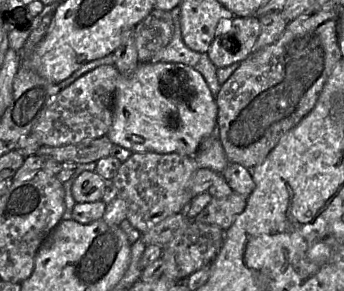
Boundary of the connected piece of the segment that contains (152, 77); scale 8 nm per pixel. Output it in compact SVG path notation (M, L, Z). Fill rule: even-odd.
M140 63L130 74L119 74L114 95L113 121L106 134L115 145L134 152L177 153L194 157L200 143L216 130L218 107L203 76L182 63Z

